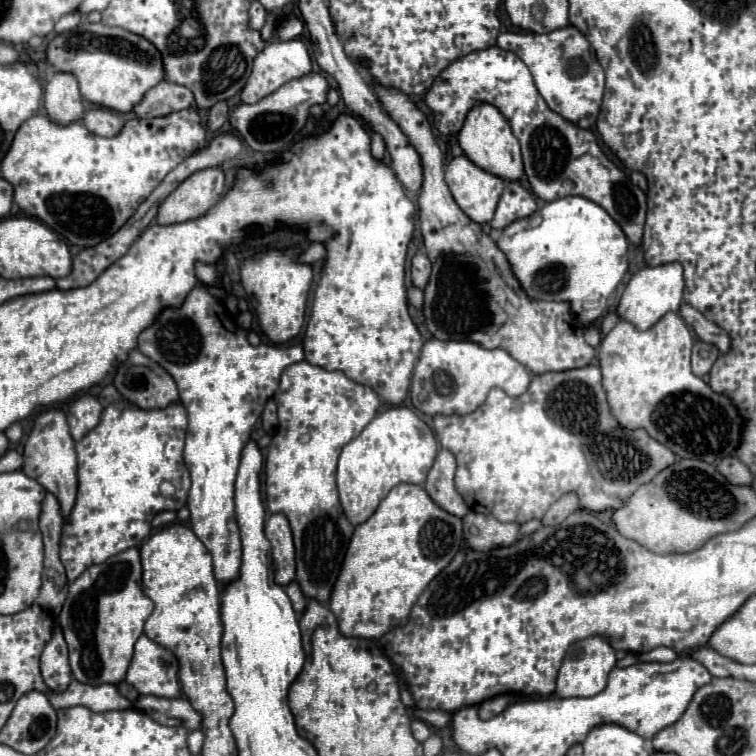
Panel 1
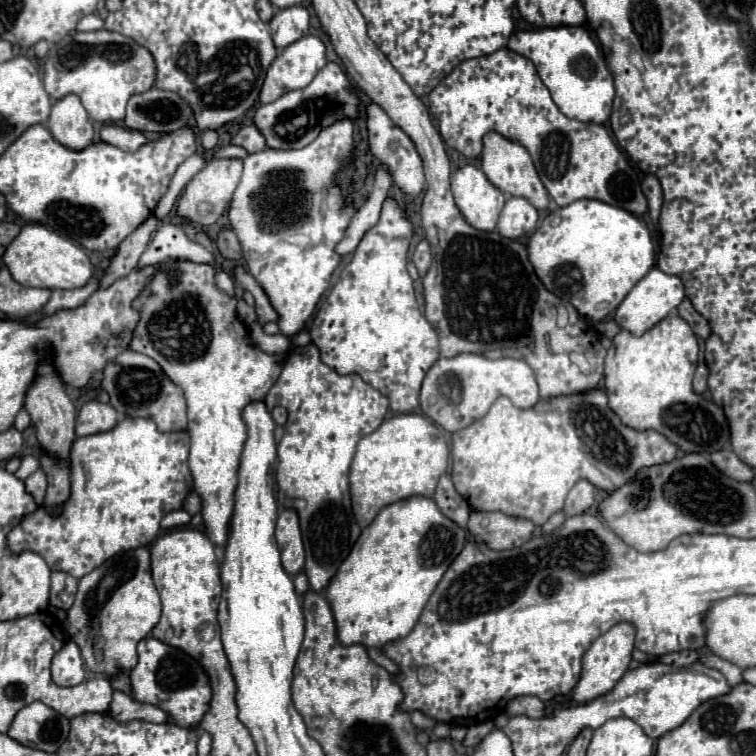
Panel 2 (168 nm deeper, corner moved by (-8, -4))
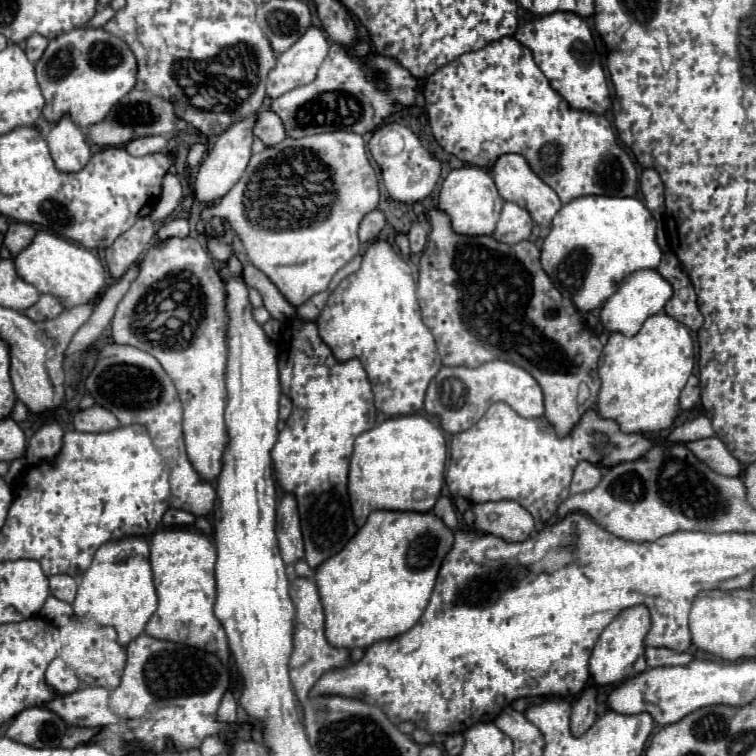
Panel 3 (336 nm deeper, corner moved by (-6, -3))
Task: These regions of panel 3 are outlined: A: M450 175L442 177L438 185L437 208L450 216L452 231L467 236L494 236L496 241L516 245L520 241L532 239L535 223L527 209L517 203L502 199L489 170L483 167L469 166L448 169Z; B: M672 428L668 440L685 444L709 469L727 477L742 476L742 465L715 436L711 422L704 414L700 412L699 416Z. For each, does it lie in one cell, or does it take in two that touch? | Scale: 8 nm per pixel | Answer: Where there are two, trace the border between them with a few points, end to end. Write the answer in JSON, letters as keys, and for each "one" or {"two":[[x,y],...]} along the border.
{"A":{"two":[[505,201],[495,222],[493,235]]},"B":{"two":[[714,436],[697,438],[685,444]]}}

